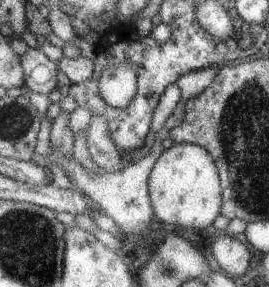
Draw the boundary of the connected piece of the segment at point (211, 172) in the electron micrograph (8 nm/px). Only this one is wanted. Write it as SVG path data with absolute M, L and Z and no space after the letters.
M185 143L164 150L149 179L153 208L160 224L178 230L203 231L223 214L223 187L216 161L208 149Z

